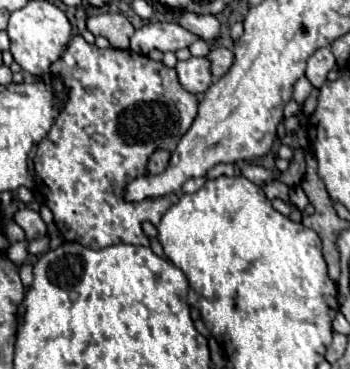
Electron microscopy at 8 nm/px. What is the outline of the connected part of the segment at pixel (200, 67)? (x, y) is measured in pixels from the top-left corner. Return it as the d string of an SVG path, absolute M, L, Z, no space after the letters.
M189 58L185 62L177 62L175 72L179 76L179 84L191 94L203 94L213 82L207 58Z

